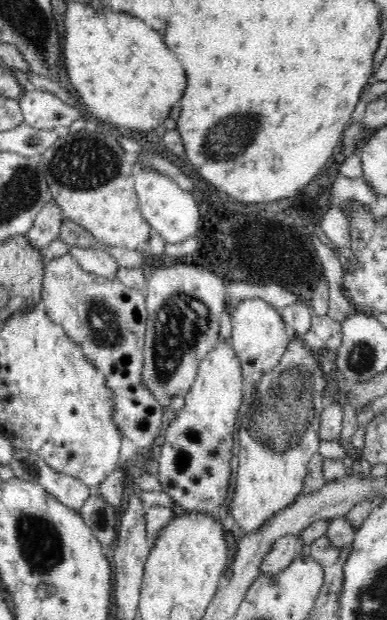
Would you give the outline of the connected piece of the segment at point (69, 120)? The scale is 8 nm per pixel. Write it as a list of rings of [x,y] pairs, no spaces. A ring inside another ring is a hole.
[[[31,87],[18,100],[23,113],[23,121],[34,129],[67,132],[67,128],[81,118],[78,107],[66,104],[58,95],[48,91],[37,91]]]

